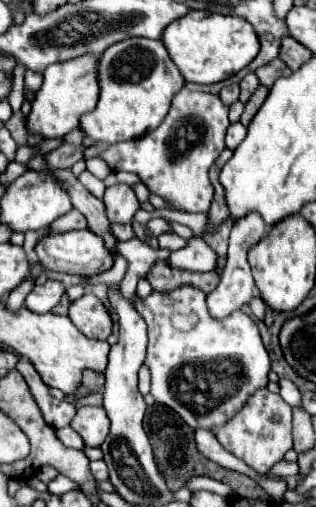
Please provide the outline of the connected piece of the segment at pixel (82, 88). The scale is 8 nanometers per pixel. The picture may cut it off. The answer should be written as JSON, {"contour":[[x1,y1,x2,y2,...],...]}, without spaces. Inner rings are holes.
{"contour":[[83,55,73,61,63,61,49,65,45,69,43,85,35,95,31,105,31,113,27,115,25,127,29,133,49,139,49,137,63,137,79,125,79,117,87,111,93,111,99,99,97,87,97,55]]}

